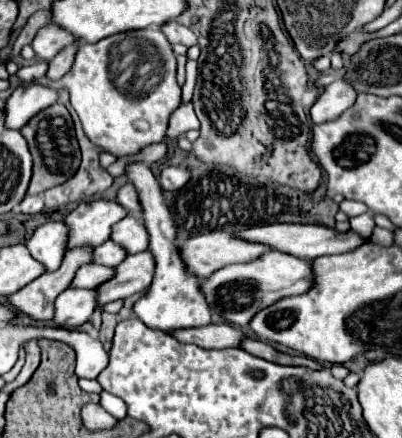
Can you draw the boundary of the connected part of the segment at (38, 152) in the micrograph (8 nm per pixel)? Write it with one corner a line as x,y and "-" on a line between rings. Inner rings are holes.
54,103
42,113
38,113
26,127
22,127
22,135
26,137
34,159
34,171
28,187
30,195
40,195
50,187
66,183
78,171
80,149
74,135
74,123
68,109
62,103

